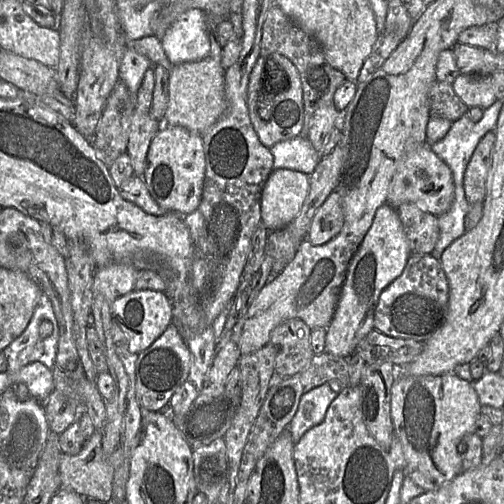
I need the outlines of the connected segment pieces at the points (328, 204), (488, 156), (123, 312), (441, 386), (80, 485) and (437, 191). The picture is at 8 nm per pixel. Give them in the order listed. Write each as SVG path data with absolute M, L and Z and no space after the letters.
M332 192L315 212L306 240L312 245L323 245L339 234L344 223L340 196Z
M495 131L487 132L479 141L466 167L464 191L470 205L484 202L495 140Z
M133 290L110 303L113 320L128 338L128 350L140 353L158 339L173 321L173 303L165 292Z
M455 372L446 373L442 375L425 375L425 376L412 376L412 375L396 375L395 381L392 386L391 394L391 418L394 427L394 434L401 442L404 458L405 458L405 475L410 477L412 481L425 492L432 491L440 488L447 482L451 481L454 477L462 472L462 456L458 451L458 445L462 438L469 433L474 433L476 430L476 421L481 413L481 404L478 395L471 382L460 378Z
M95 430L78 454L60 456L61 489L73 491L87 500L112 500L114 468L104 456L102 441L102 431Z
M422 145L408 154L393 176L387 195L387 203L393 207L403 203L413 203L436 217L446 213L453 200L452 172L447 164L431 150L429 145Z

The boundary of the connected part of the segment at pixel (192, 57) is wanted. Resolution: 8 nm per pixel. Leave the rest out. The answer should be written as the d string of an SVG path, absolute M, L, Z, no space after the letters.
M198 8L182 13L161 35L163 50L173 64L192 62L209 56L207 14Z

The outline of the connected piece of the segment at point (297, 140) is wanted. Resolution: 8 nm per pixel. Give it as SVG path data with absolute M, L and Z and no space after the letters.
M295 137L276 143L270 148L274 169L289 169L311 175L320 160L320 154L306 137Z

